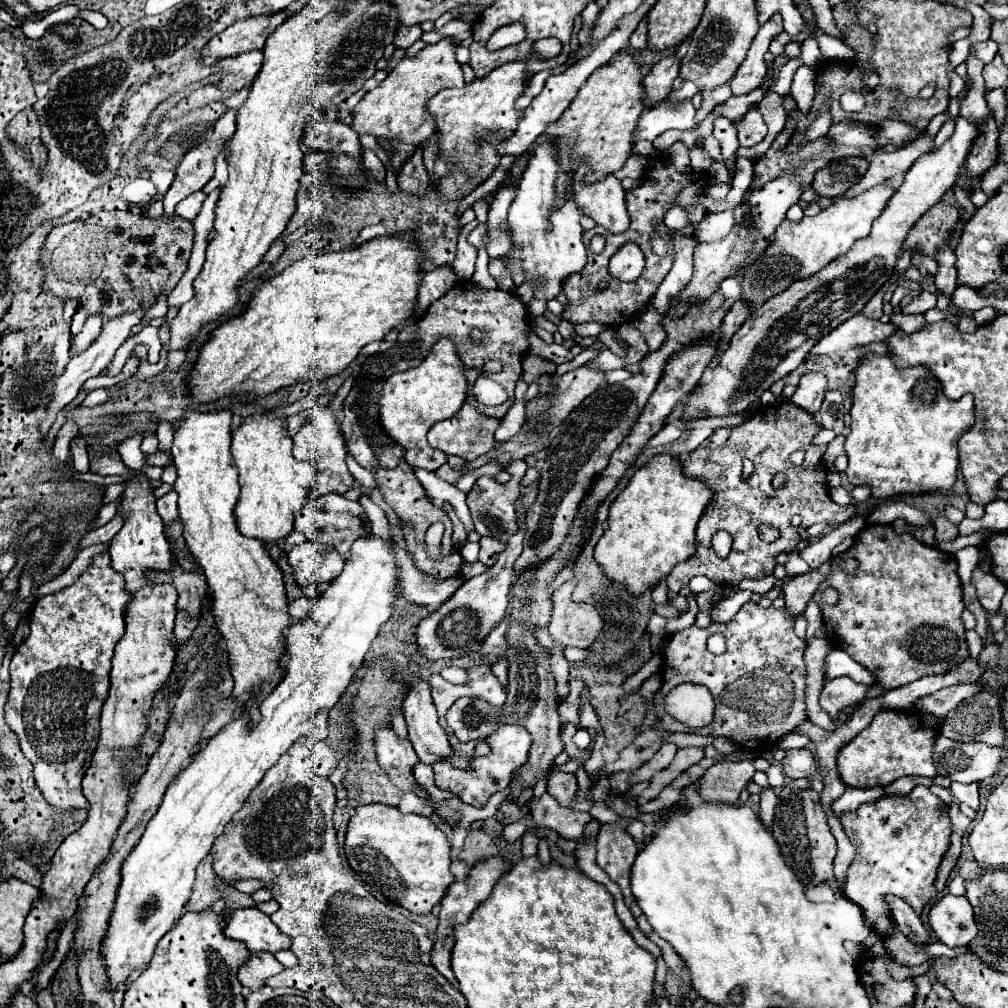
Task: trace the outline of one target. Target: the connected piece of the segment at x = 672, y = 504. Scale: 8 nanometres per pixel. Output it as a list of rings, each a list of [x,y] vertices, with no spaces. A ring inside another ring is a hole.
[[[653,456],[633,474],[625,490],[611,504],[609,528],[595,546],[595,560],[611,580],[623,582],[631,594],[643,594],[665,578],[675,564],[695,554],[695,528],[711,496],[713,490],[703,480],[683,474],[677,456]]]

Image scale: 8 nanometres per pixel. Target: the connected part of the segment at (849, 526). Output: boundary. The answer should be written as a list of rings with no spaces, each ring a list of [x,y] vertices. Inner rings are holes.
[[[855,516],[853,520],[847,520],[847,522],[839,524],[839,526],[835,526],[835,528],[833,528],[829,534],[825,534],[821,540],[817,540],[817,542],[813,542],[813,544],[807,544],[807,548],[801,550],[799,556],[801,556],[811,568],[823,564],[825,560],[831,558],[833,548],[839,546],[843,538],[855,536],[855,534],[863,528],[863,520],[865,520],[865,516]]]

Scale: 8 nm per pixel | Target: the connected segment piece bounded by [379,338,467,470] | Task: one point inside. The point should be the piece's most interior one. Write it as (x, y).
(411, 402)

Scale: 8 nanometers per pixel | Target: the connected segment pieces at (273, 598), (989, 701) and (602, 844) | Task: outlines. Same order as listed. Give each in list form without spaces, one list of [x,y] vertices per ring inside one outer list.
[[[227,408],[211,412],[185,410],[173,434],[171,454],[177,468],[177,482],[173,484],[173,490],[179,494],[179,518],[185,524],[183,538],[195,560],[203,566],[207,584],[213,592],[213,614],[217,628],[227,640],[229,664],[235,680],[233,696],[243,696],[245,692],[251,694],[255,686],[261,686],[263,692],[269,692],[281,676],[279,656],[285,648],[283,628],[291,624],[291,616],[287,614],[285,582],[279,566],[265,552],[263,542],[259,542],[257,538],[247,538],[237,530],[237,520],[233,512],[239,500],[239,482],[231,458],[231,412]]]
[[[979,692],[945,716],[941,734],[955,742],[985,742],[1003,746],[1005,730],[1001,726],[1001,708],[997,692]]]
[[[603,824],[597,834],[597,864],[619,884],[625,904],[633,906],[635,898],[629,886],[629,868],[637,854],[637,844],[625,832],[625,824]]]

